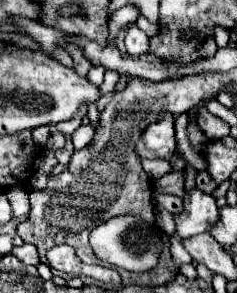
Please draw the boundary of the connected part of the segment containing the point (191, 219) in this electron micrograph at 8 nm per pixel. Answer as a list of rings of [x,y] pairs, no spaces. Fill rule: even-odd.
[[[195,188],[189,194],[185,194],[183,200],[185,210],[174,217],[177,222],[177,234],[181,238],[189,238],[201,232],[211,232],[213,224],[217,224],[219,220],[219,208],[215,204],[215,198]]]

